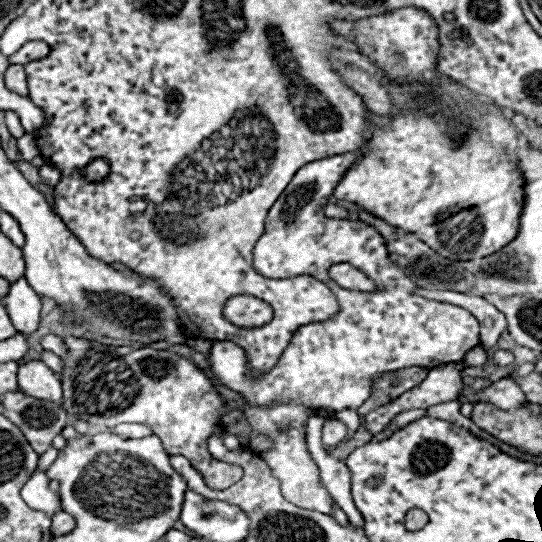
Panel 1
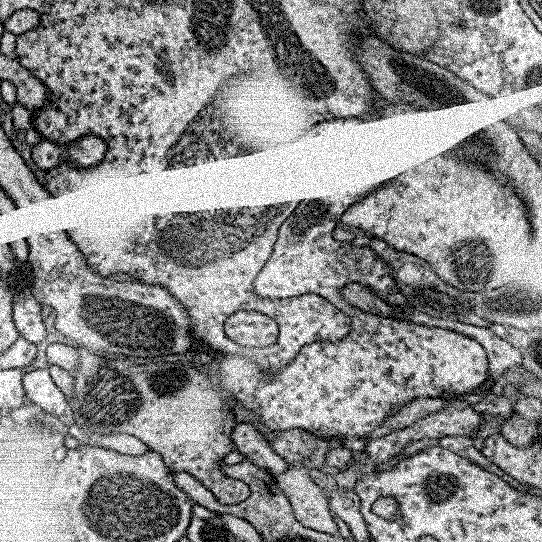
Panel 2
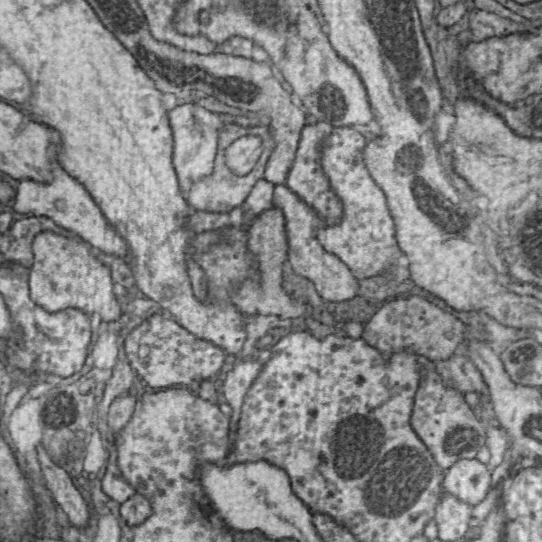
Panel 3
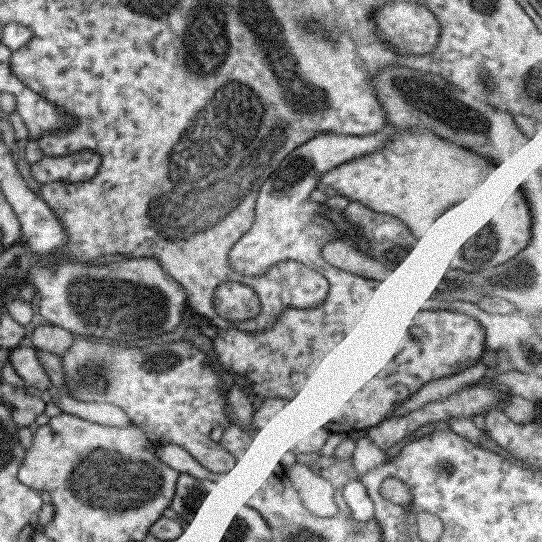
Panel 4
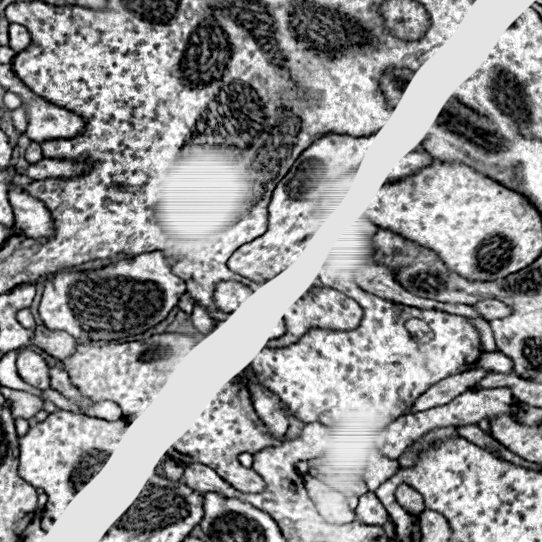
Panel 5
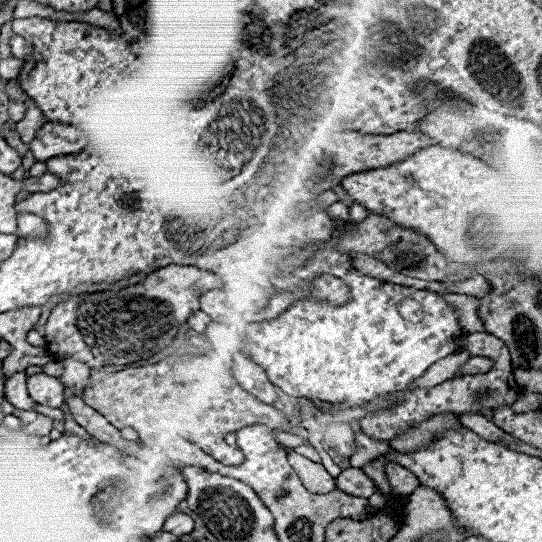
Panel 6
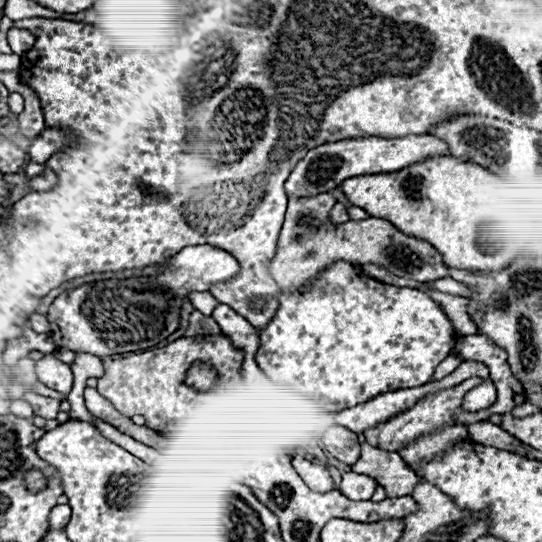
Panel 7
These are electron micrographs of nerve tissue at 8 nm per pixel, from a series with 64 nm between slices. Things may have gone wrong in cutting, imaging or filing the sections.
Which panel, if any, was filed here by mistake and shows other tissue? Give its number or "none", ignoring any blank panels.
3

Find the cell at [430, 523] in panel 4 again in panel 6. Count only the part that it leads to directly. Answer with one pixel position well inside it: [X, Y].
[428, 534]

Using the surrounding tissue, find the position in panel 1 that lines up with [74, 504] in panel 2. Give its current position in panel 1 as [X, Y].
[69, 486]

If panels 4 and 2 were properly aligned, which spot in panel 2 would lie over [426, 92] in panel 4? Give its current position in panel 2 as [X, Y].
[428, 83]

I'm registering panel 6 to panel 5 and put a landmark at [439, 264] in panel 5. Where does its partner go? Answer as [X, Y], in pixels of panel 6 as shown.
[426, 243]

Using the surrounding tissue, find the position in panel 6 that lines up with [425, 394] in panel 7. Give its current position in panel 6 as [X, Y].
[424, 393]

